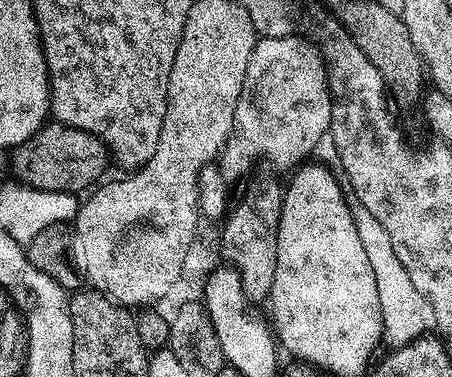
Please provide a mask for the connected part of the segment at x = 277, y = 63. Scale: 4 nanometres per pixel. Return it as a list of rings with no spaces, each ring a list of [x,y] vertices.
[[[294,34],[285,38],[256,39],[255,49],[249,58],[243,89],[237,102],[231,136],[217,161],[223,176],[235,182],[238,176],[252,171],[251,162],[257,156],[265,156],[279,168],[294,169],[308,159],[307,156],[331,131],[331,91],[327,81],[327,65],[323,63],[319,49],[310,40]]]

